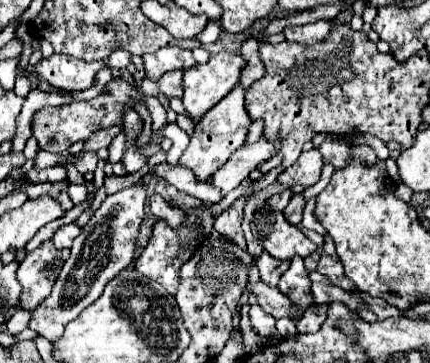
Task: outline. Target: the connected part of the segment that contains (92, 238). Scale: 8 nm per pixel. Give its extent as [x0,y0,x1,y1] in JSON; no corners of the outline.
[29,181,147,341]

